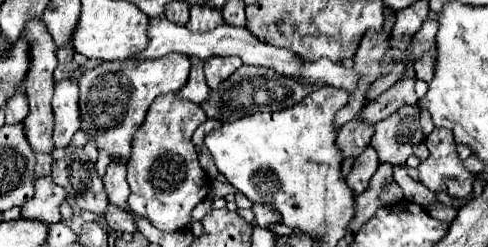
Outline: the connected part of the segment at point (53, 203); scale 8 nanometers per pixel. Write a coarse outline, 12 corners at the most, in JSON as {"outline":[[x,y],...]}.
{"outline":[[50,177],[34,181],[22,219],[58,223],[66,191]]}

